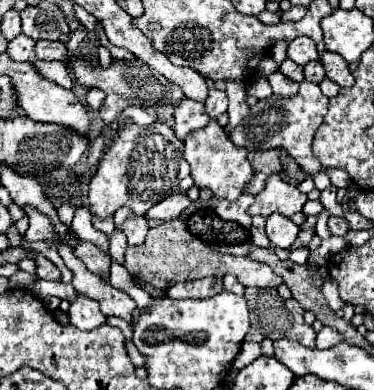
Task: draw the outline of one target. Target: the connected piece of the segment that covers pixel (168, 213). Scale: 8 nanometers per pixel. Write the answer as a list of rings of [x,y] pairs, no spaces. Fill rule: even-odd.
[[[174,193],[166,199],[162,199],[158,205],[154,205],[152,209],[146,211],[146,219],[148,221],[170,221],[174,217],[178,217],[186,207],[190,205],[190,199],[182,193]]]

